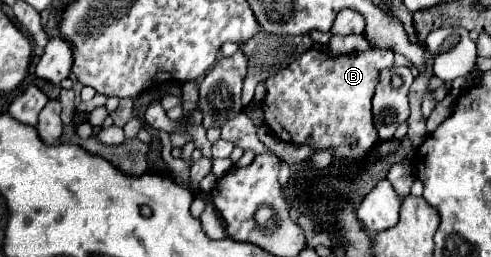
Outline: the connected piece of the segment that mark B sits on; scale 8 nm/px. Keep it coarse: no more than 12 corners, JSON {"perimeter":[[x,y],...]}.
{"perimeter":[[307,50],[265,80],[265,124],[361,164],[393,50]]}

